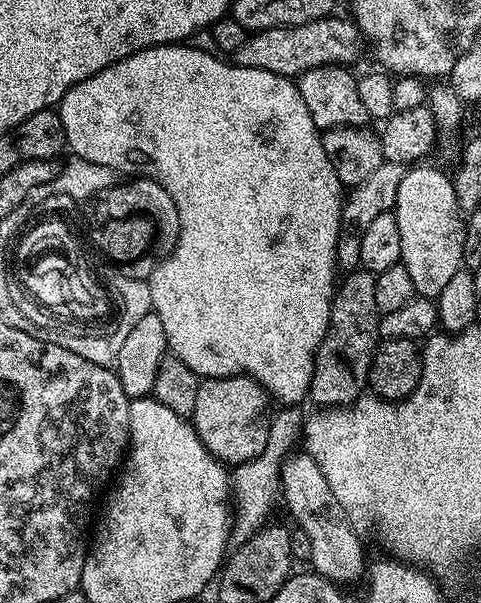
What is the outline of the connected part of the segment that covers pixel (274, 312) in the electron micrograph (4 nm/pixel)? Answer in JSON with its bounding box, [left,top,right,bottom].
[56,42,344,406]

